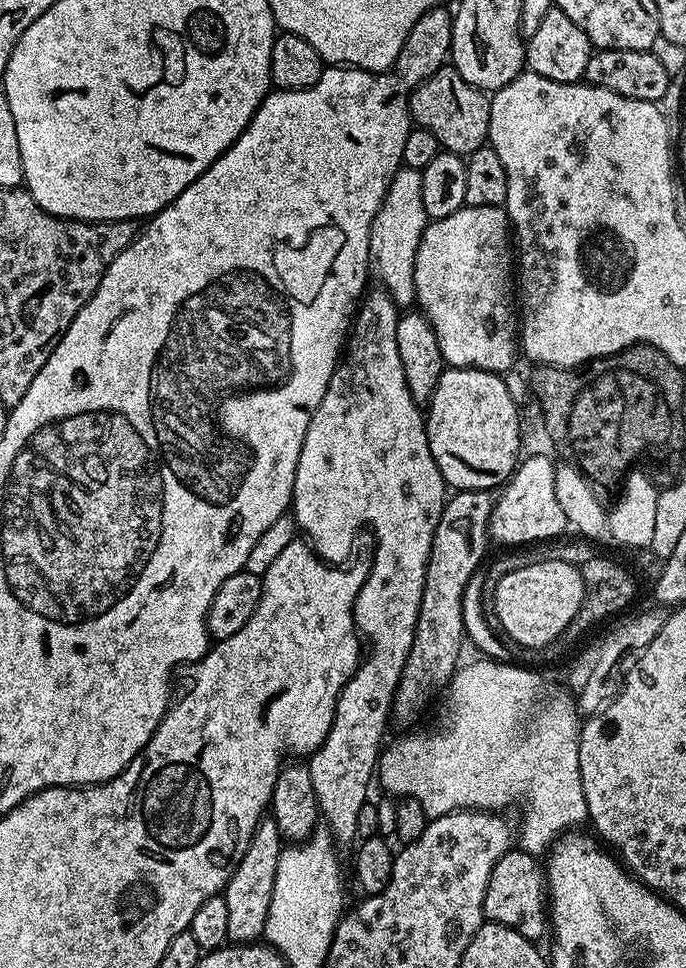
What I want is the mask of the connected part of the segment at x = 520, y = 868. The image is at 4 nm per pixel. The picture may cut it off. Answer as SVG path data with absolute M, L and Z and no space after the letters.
M510 850L498 858L490 874L484 899L484 919L521 932L527 940L540 942L550 928L546 903L546 868L537 857L528 852Z

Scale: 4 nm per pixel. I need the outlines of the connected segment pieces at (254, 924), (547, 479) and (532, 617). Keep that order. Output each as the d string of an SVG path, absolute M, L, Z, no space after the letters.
M265 818L254 830L246 850L236 861L236 869L230 874L223 890L226 910L229 911L226 934L234 944L254 944L266 930L266 914L270 914L270 898L274 894L274 874L282 849L282 837L275 820Z
M526 456L519 461L512 477L499 489L492 506L488 535L495 543L497 540L504 544L500 546L532 546L537 543L535 540L552 542L561 535L559 532L563 528L569 527L566 514L562 514L558 494L554 494L554 460L548 456Z
M538 558L530 566L522 566L522 570L510 570L495 581L493 588L496 589L493 590L492 596L490 592L490 604L491 607L492 604L496 607L495 623L500 623L504 627L503 635L520 648L545 648L548 644L553 644L564 633L566 626L570 626L574 614L578 614L584 601L584 579L579 567L561 560Z

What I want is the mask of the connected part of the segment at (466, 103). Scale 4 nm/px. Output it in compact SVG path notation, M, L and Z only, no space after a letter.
M445 66L411 89L408 111L419 127L430 130L438 138L441 149L467 157L474 150L485 147L490 126L489 97L480 89L470 86L460 77L458 70Z

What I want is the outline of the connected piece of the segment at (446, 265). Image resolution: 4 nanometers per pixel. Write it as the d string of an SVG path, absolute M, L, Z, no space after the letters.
M482 206L481 208L460 208L454 214L450 214L441 220L434 220L425 228L418 254L414 258L414 286L416 287L415 303L419 311L424 313L425 318L430 322L434 334L438 338L438 346L442 350L442 358L445 365L450 368L477 368L487 372L507 373L513 367L518 356L518 308L514 303L514 252L510 247L510 225L508 213L503 207Z

